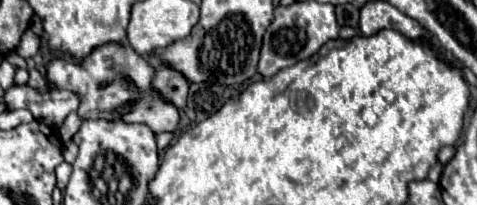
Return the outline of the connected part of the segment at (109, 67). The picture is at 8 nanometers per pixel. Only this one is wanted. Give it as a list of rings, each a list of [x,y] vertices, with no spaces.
[[[102,44],[82,60],[52,58],[46,68],[46,78],[54,88],[70,90],[80,98],[78,116],[82,120],[124,120],[128,124],[146,124],[154,134],[174,132],[180,122],[180,110],[174,104],[162,100],[160,92],[154,92],[154,66],[136,54],[128,44]]]

